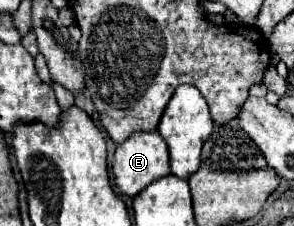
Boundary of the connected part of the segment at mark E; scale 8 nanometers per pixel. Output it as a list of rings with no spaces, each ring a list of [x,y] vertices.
[[[157,131],[131,133],[121,145],[117,145],[111,169],[113,169],[115,185],[119,187],[119,191],[129,197],[135,197],[151,181],[163,175],[169,175],[169,153],[167,153],[167,145],[163,143],[163,137]]]

